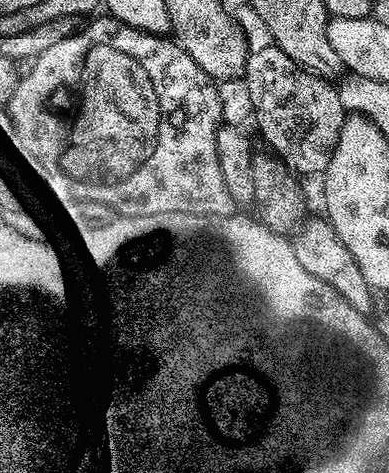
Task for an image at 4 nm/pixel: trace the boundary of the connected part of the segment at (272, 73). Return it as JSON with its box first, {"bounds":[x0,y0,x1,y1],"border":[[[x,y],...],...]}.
{"bounds":[244,47,348,173],"border":[[[270,47],[264,50],[251,52],[246,63],[246,75],[244,77],[248,93],[251,94],[251,106],[253,108],[252,120],[258,123],[262,131],[261,138],[267,145],[278,144],[287,149],[287,155],[294,158],[286,164],[295,173],[318,172],[325,173],[328,162],[334,153],[334,147],[338,144],[340,130],[344,126],[348,115],[346,108],[340,102],[338,88],[327,77],[317,76],[306,68],[301,68],[284,50]]]}

